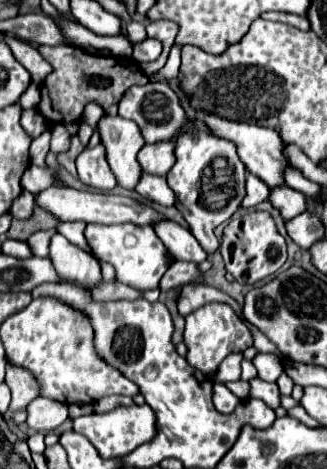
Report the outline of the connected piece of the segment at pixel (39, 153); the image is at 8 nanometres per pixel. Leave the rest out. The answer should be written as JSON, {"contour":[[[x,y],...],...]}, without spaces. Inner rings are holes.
{"contour":[[[45,130],[39,138],[33,140],[33,144],[31,144],[31,162],[33,164],[45,166],[45,156],[49,152],[49,138],[51,138],[51,132]]]}

